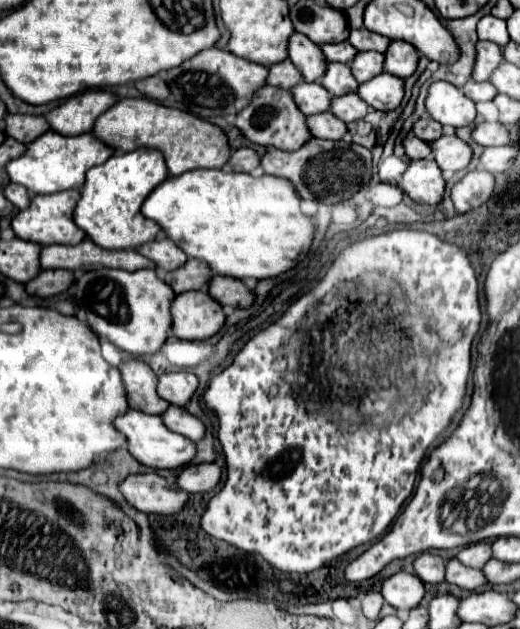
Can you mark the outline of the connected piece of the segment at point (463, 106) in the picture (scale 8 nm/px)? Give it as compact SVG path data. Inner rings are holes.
M434 81L428 87L424 105L426 105L426 111L432 115L432 119L450 127L472 125L476 117L474 101L462 95L458 87L446 81Z

